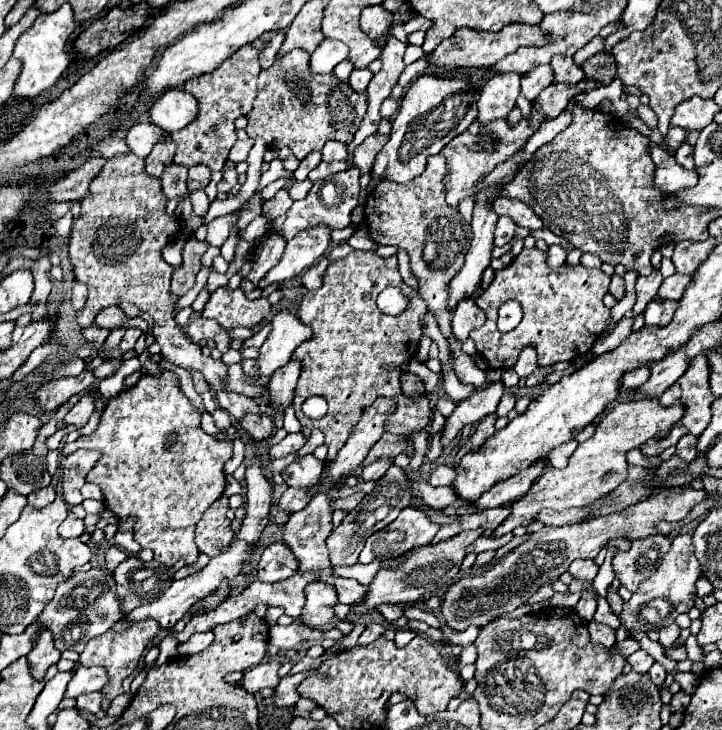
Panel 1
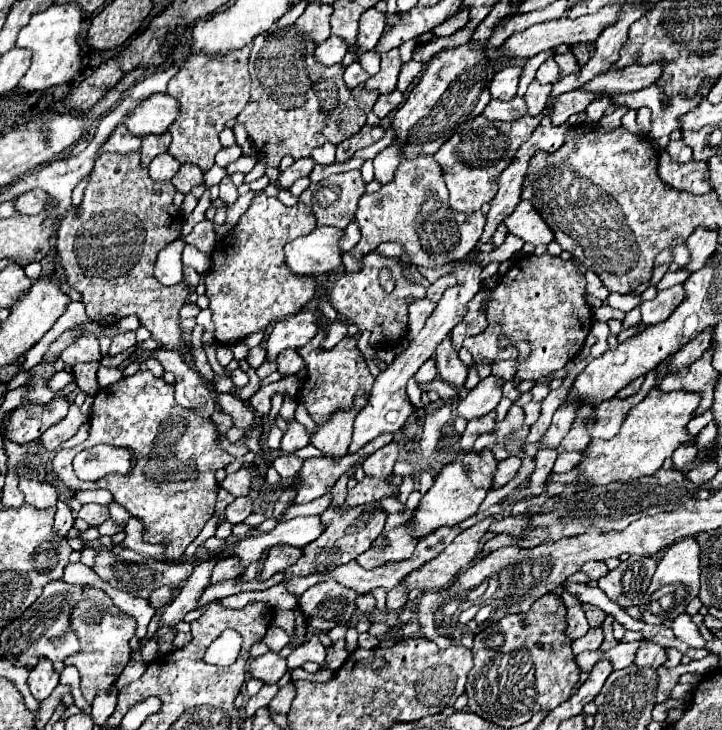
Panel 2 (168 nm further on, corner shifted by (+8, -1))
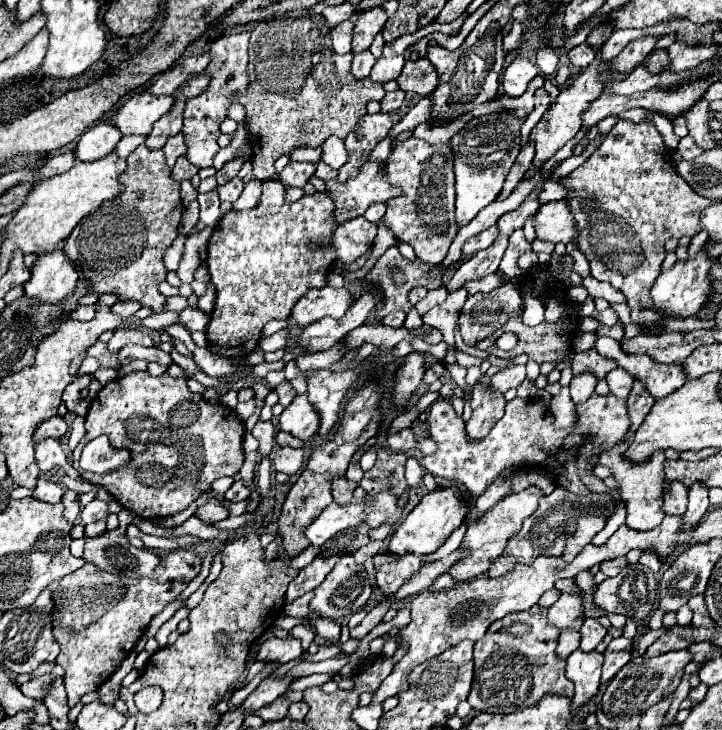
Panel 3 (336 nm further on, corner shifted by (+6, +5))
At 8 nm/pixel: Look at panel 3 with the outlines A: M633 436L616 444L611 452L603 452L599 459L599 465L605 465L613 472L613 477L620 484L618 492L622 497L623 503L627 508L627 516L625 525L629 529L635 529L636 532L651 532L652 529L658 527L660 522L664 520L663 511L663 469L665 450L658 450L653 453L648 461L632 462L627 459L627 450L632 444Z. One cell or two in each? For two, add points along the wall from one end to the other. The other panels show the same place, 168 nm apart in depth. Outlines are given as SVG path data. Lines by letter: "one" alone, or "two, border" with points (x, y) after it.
A: one

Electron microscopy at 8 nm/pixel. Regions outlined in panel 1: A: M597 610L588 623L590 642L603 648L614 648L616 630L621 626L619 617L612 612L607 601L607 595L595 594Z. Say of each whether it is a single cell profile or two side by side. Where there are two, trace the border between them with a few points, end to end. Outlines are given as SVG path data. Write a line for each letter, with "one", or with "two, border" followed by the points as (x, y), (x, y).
A: two, border (591, 621), (605, 623), (615, 631)

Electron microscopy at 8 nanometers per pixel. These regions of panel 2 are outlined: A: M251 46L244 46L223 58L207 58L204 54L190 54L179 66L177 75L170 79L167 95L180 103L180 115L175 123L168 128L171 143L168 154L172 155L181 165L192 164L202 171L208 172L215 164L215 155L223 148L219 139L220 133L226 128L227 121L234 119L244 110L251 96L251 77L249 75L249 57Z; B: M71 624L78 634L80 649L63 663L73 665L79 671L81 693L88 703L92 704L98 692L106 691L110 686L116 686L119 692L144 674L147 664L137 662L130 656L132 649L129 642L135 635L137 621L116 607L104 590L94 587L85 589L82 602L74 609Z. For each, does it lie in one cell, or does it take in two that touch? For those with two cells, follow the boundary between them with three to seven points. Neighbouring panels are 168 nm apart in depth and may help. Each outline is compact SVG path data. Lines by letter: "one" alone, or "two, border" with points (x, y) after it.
A: one
B: two, border (131, 658), (123, 667), (113, 683), (114, 685)

